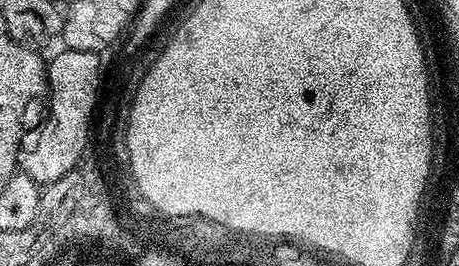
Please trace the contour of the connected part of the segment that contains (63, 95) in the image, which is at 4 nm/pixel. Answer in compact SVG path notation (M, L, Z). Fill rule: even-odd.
M59 50L46 68L49 110L53 118L39 139L27 132L18 145L18 170L39 184L61 183L76 170L84 148L91 141L90 121L98 106L98 81L102 78L102 62L98 58L101 57L93 50Z

